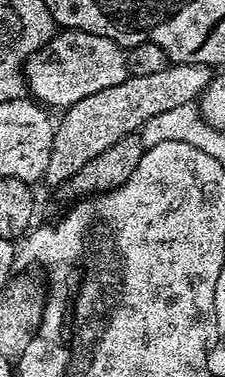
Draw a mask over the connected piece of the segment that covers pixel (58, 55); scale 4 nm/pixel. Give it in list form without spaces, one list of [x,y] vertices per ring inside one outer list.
[[[64,29],[56,32],[51,40],[38,49],[23,64],[23,76],[26,88],[39,101],[52,105],[58,111],[64,111],[78,100],[114,87],[129,76],[126,62],[117,63],[121,47],[116,41],[110,41],[99,35]]]

